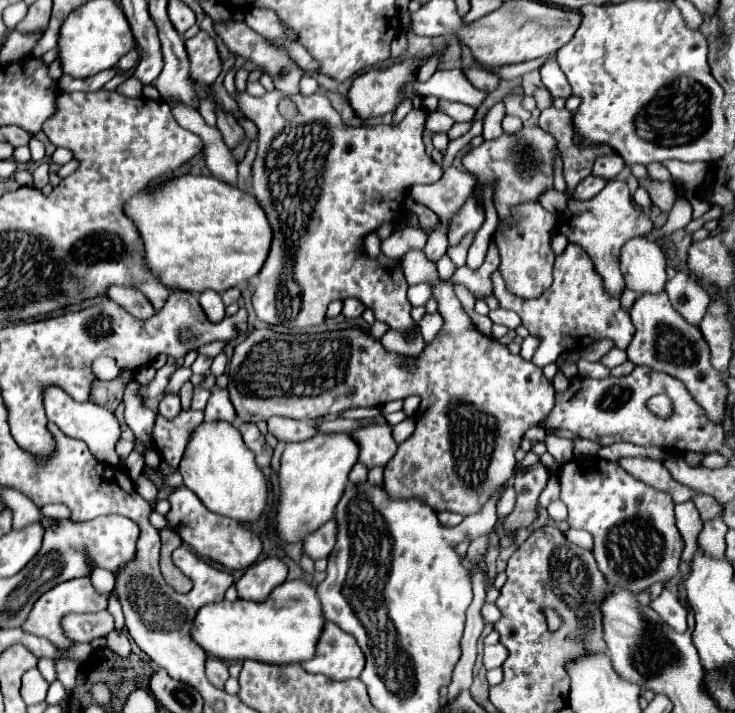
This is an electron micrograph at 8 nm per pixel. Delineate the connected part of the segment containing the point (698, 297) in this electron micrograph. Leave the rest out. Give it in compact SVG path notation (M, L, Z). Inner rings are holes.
M678 272L668 284L666 292L670 296L672 306L690 322L690 324L700 324L704 318L708 304L710 304L710 294L692 282L686 272Z

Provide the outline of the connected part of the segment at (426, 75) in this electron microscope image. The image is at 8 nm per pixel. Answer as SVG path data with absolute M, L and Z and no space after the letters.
M443 52L435 53L429 57L428 61L421 67L417 75L417 80L419 82L426 82L437 70L437 65L439 60L443 56Z

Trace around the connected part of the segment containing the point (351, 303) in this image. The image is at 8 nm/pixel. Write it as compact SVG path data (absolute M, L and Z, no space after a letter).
M346 298L346 300L344 300L344 310L342 310L342 314L344 314L346 318L358 318L358 316L364 314L364 310L366 310L366 306L364 306L364 302L360 302L358 298Z

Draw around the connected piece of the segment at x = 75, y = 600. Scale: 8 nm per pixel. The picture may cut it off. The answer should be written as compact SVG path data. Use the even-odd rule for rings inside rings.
M88 576L68 580L68 582L60 584L60 586L54 586L52 590L48 590L46 594L42 594L42 596L36 600L36 604L32 606L26 622L22 624L22 630L28 632L28 634L34 634L34 636L40 636L40 638L48 638L48 640L52 640L54 644L60 644L60 648L66 648L66 646L70 646L70 642L68 642L68 640L64 642L64 634L62 634L62 630L60 630L60 620L62 620L62 616L68 614L68 612L80 612L80 614L82 614L82 612L100 612L100 610L106 610L108 598L110 598L110 594L98 592L98 590L92 586L92 582L90 582Z

